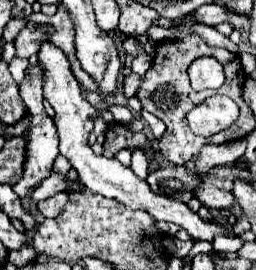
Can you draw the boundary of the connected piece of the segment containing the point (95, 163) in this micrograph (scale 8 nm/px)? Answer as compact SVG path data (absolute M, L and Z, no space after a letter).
M45 40L41 44L39 52L37 52L37 58L39 58L39 64L43 68L43 76L45 76L45 80L43 80L45 98L51 102L51 106L55 110L55 126L57 126L57 134L59 134L59 154L63 154L71 162L71 166L77 170L79 180L81 180L83 186L87 186L91 192L103 194L107 198L115 198L115 200L123 202L129 208L145 210L155 220L173 222L173 224L185 228L193 240L213 242L215 236L229 236L229 230L227 230L225 224L221 224L217 220L203 220L185 202L179 202L179 200L155 194L145 180L137 178L133 174L133 170L125 168L117 158L109 160L105 156L97 156L87 146L87 138L89 138L89 134L93 130L93 120L99 116L99 112L97 112L97 108L93 108L85 100L85 94L83 94L79 82L75 80L75 76L73 76L73 72L69 68L67 56L61 52L61 48L57 48L55 44Z

